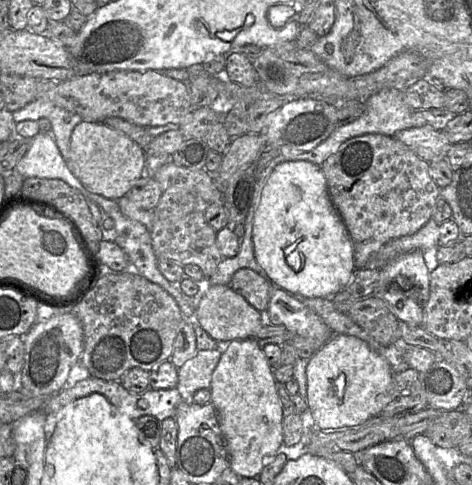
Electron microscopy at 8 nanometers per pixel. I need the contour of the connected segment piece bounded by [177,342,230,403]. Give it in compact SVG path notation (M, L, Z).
M218 342L218 349L198 350L193 358L178 368L177 389L183 401L191 403L199 389L210 388L213 371L229 343Z

